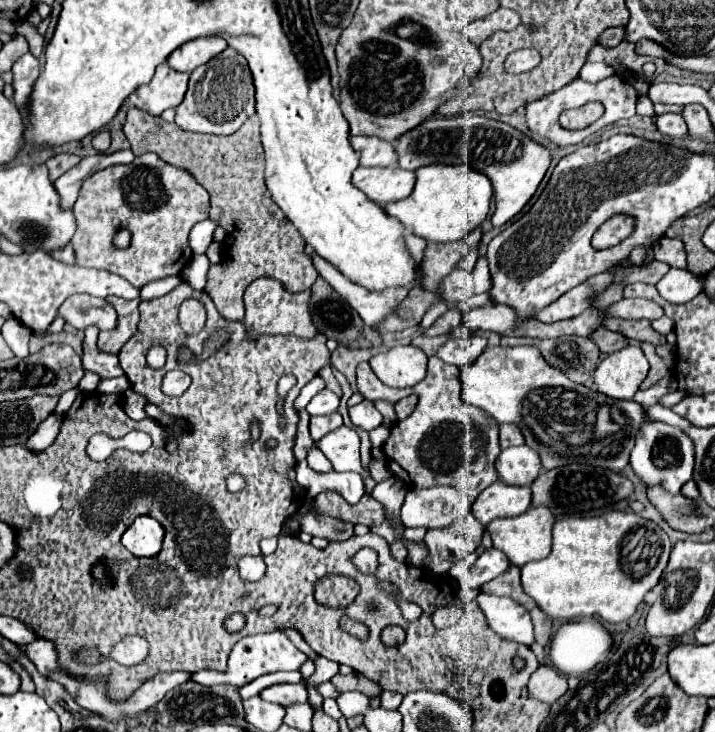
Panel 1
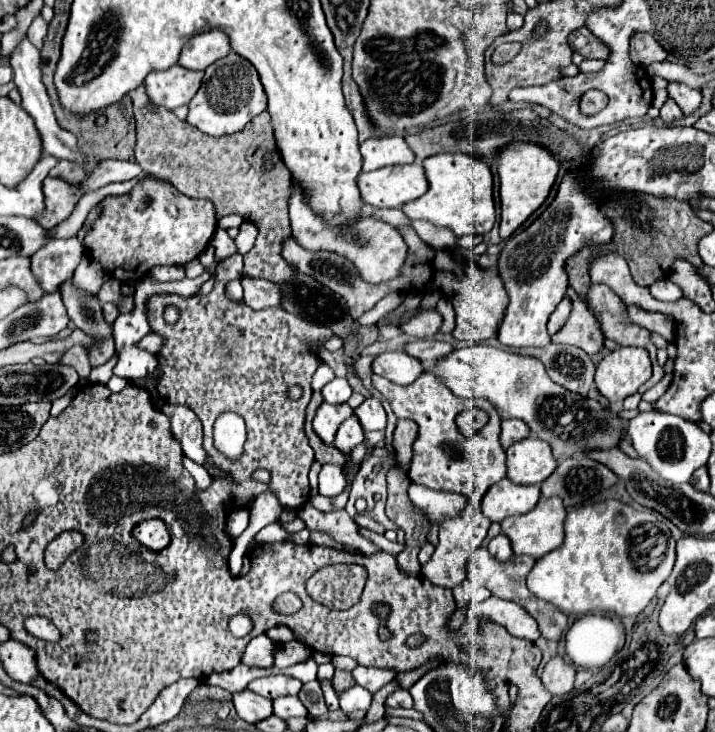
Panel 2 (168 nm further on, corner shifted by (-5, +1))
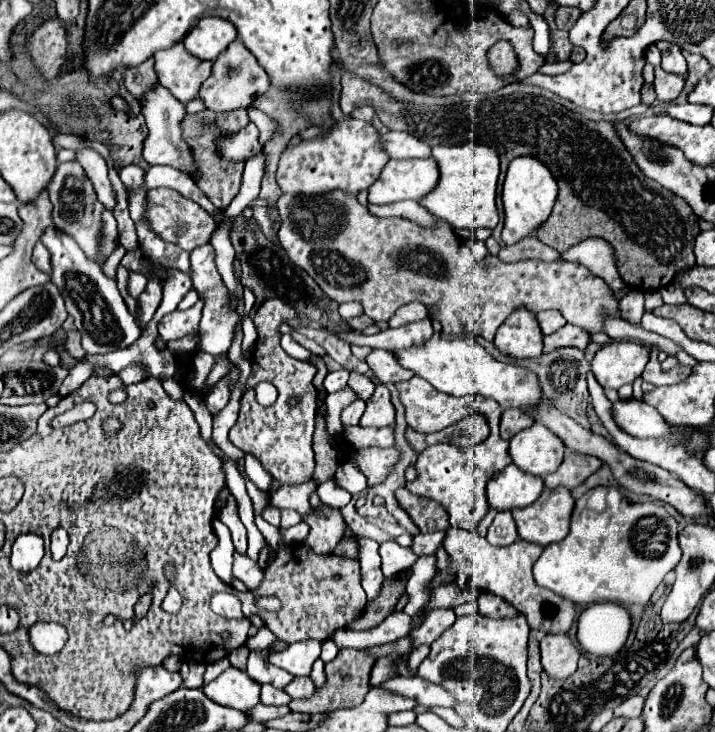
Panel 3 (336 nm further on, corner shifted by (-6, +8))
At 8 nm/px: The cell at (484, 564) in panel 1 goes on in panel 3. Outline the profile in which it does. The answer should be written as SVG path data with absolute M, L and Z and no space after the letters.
M499 512L495 516L495 520L487 532L487 540L493 546L507 546L507 544L513 544L515 540L519 540L511 512Z

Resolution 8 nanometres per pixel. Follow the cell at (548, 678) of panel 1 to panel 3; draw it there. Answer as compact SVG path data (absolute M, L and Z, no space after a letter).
M547 634L541 640L541 662L545 672L555 680L567 680L577 670L579 650L565 634Z

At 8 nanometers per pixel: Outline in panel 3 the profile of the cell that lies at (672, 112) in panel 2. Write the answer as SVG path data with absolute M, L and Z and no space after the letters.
M661 66L655 68L655 92L657 92L657 100L661 104L675 102L681 96L683 86L685 86L685 82L681 76L669 74Z

